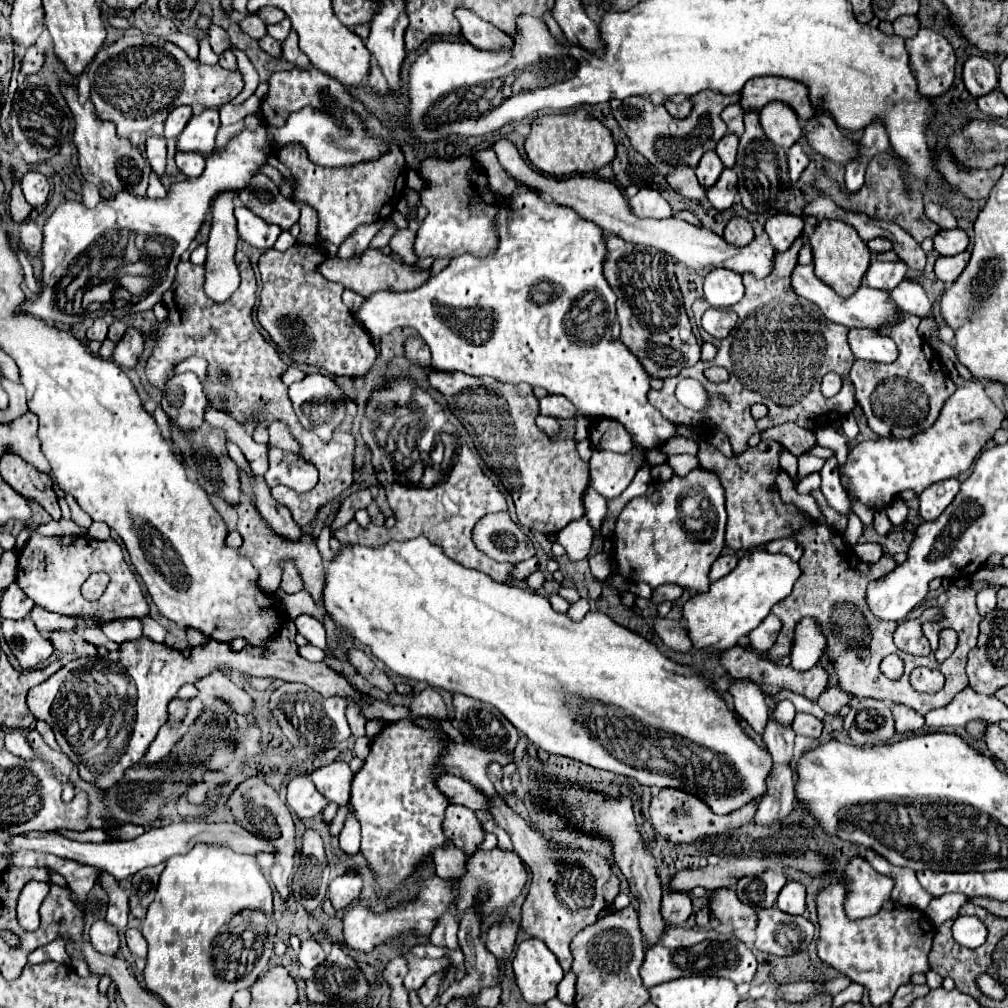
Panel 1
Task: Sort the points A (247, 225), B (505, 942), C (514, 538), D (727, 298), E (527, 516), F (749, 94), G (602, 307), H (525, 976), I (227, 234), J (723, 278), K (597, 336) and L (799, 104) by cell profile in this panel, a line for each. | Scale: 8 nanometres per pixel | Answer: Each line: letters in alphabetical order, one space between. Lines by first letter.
A
B
C
D J
E
F L
G K
H
I

